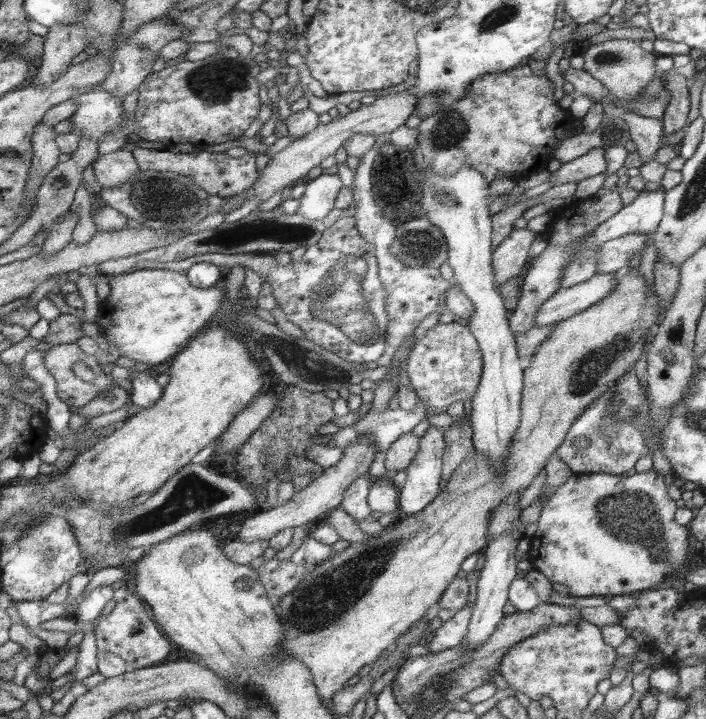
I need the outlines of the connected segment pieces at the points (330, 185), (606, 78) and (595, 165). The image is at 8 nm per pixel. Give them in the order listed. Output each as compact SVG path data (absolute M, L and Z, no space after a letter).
M321 174L306 184L296 213L313 221L322 221L335 208L335 200L344 185L338 174Z
M610 40L610 42L602 42L602 44L594 44L584 52L583 70L588 72L593 78L596 78L608 91L610 95L614 95L620 101L632 101L646 89L646 85L650 84L652 78L658 75L656 72L656 64L653 62L659 57L655 52L646 52L642 48L639 41L634 40Z
M604 149L590 150L585 156L576 158L572 162L562 163L558 171L552 173L549 181L554 185L564 182L580 182L581 180L598 176L606 170Z

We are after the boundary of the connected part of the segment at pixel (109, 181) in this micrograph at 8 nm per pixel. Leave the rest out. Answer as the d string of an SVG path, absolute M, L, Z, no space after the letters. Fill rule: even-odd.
M128 148L100 156L92 164L92 167L94 167L96 180L102 188L114 188L127 183L141 171Z

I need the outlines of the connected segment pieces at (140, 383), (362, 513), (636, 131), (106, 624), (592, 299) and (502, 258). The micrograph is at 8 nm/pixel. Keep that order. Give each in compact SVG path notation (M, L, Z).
M136 371L129 377L132 381L132 400L134 408L127 411L130 417L136 412L140 412L149 406L154 406L163 397L163 387L156 381L156 377L148 374L148 371Z
M369 474L357 478L355 484L351 485L351 489L344 494L342 505L339 506L355 521L362 521L371 517L372 510L367 502L367 496L371 492L374 478Z
M602 100L605 116L610 118L621 118L627 122L632 142L636 144L636 153L640 154L642 161L648 163L656 159L656 153L663 144L663 137L666 134L663 131L663 121L661 118L646 118L635 112L630 112L608 104L606 100Z
M128 591L125 599L117 602L107 616L101 616L98 620L94 630L97 648L120 656L130 669L164 662L172 652L173 644L163 634L152 614L152 609L138 595Z
M597 272L586 282L581 282L568 288L560 288L556 294L536 313L533 325L548 326L557 322L575 317L578 313L589 310L598 302L604 301L616 288L617 276L615 273Z
M528 227L514 229L495 248L493 267L496 285L504 284L526 271L531 262L528 250L534 242L535 234Z

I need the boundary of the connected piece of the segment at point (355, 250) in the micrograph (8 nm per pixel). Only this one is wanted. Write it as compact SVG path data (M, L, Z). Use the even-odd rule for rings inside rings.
M342 215L324 231L318 242L307 248L302 259L282 266L275 264L275 255L271 252L254 254L246 264L254 268L262 280L268 280L277 306L283 309L287 320L302 330L306 340L325 347L348 362L365 364L377 362L383 356L386 330L390 324L390 315L386 312L386 290L378 276L380 270L374 253L374 245L364 240L358 232L356 219Z

